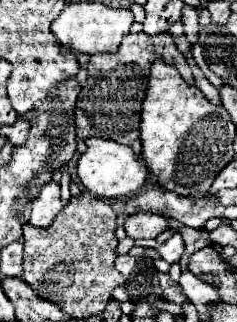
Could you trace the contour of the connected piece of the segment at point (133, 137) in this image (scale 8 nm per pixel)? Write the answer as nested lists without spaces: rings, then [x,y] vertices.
[[[168,32],[162,34],[126,34],[116,54],[94,54],[88,62],[88,82],[84,84],[78,104],[76,104],[76,140],[78,140],[78,152],[84,148],[84,140],[90,136],[116,140],[120,144],[130,146],[136,154],[140,154],[142,142],[140,142],[140,112],[142,102],[148,88],[148,74],[154,58],[160,56],[168,64],[176,66],[182,78],[186,78],[188,84],[194,82],[190,66],[186,58],[176,48],[174,36]]]

